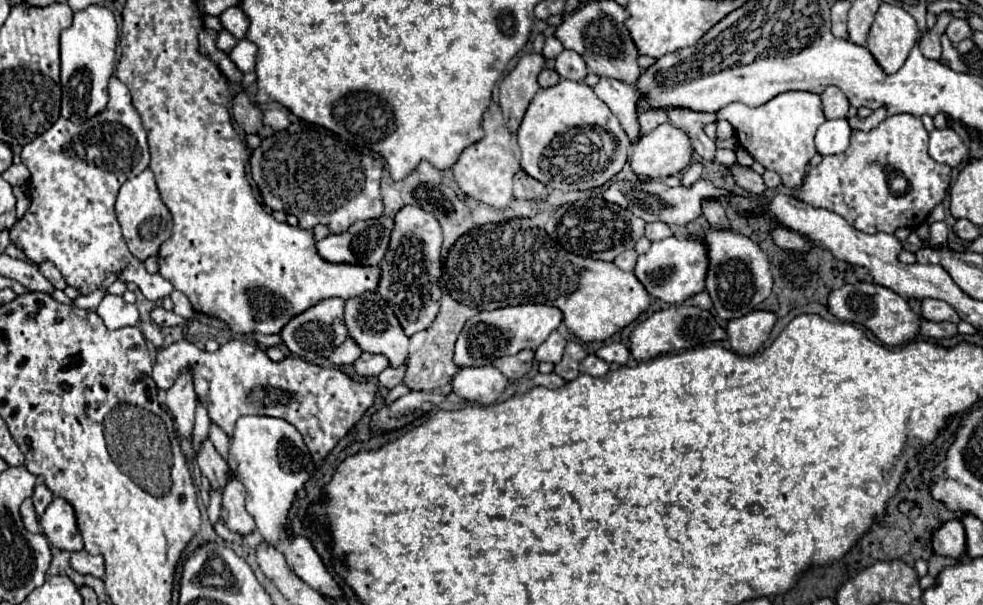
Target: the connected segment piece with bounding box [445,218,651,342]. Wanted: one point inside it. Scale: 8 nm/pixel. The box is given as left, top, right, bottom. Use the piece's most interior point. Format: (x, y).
(510, 263)

